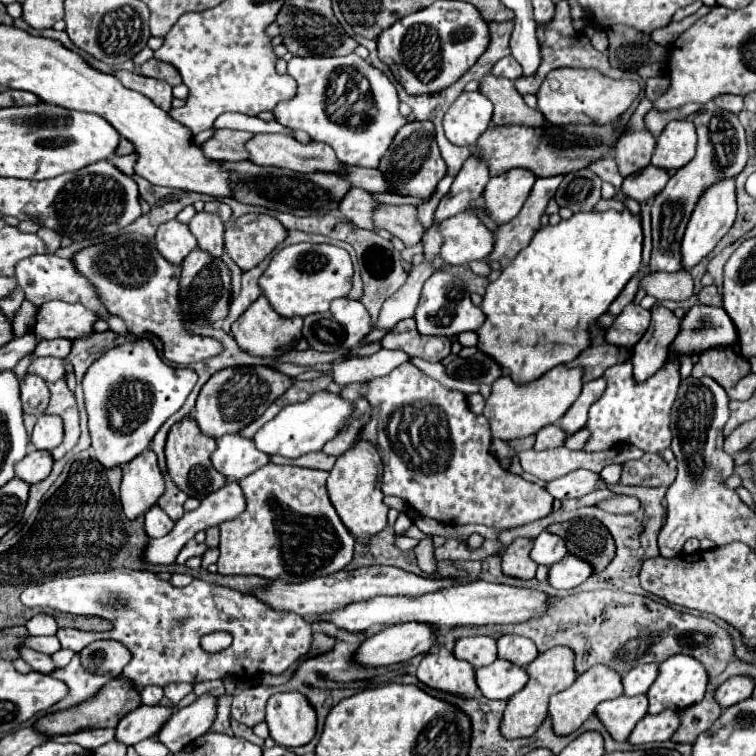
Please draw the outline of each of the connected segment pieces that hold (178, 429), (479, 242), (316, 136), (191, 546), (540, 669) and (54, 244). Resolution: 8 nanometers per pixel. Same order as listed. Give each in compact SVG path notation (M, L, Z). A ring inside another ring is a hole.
M184 417L182 421L172 425L166 441L166 467L176 487L182 489L188 497L204 499L226 485L226 477L222 477L222 473L218 473L214 465L210 465L210 453L214 453L214 449L216 441L212 437L206 437L192 417Z
M470 211L440 221L438 231L444 237L440 257L450 265L480 261L494 247L494 235L490 235L490 229Z
M350 53L346 57L292 57L288 61L288 75L298 81L298 93L292 101L284 101L274 109L276 119L292 129L302 129L306 131L314 141L328 143L334 151L338 161L348 163L348 165L360 165L360 167L376 167L380 157L386 153L390 147L394 135L398 129L406 123L406 119L398 111L398 95L396 87L390 83L390 79L358 55ZM338 67L352 67L354 71L362 73L370 81L370 91L372 91L372 101L374 101L374 115L370 121L364 121L358 127L344 127L326 115L326 89L330 85L330 75Z
M192 539L192 541L188 541L188 543L182 547L176 563L186 563L186 561L188 561L190 557L194 557L194 555L204 555L204 551L206 551L206 545L204 545L204 543L196 543L196 541Z
M562 645L548 649L546 653L540 653L530 665L528 665L528 683L522 691L518 691L514 697L510 697L504 719L502 719L502 735L506 739L516 737L530 737L536 733L536 729L542 725L542 721L548 717L548 699L552 693L558 693L566 689L570 683L576 681L576 669L574 669L574 651L566 649Z
M42 227L42 229L38 229L38 233L36 233L36 235L44 241L44 245L46 245L46 251L48 251L48 253L54 253L54 251L60 247L60 235L58 235L56 231Z

